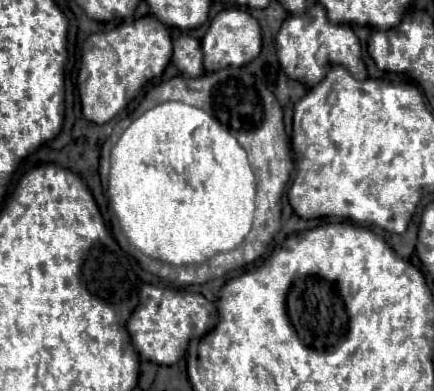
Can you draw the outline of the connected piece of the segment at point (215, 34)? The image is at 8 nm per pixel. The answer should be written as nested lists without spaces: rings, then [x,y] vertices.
[[[227,8],[227,10],[221,10],[211,20],[211,26],[205,38],[201,40],[201,46],[205,54],[203,64],[207,72],[223,70],[227,66],[243,66],[243,64],[249,64],[253,58],[257,58],[261,52],[261,26],[247,10]]]

